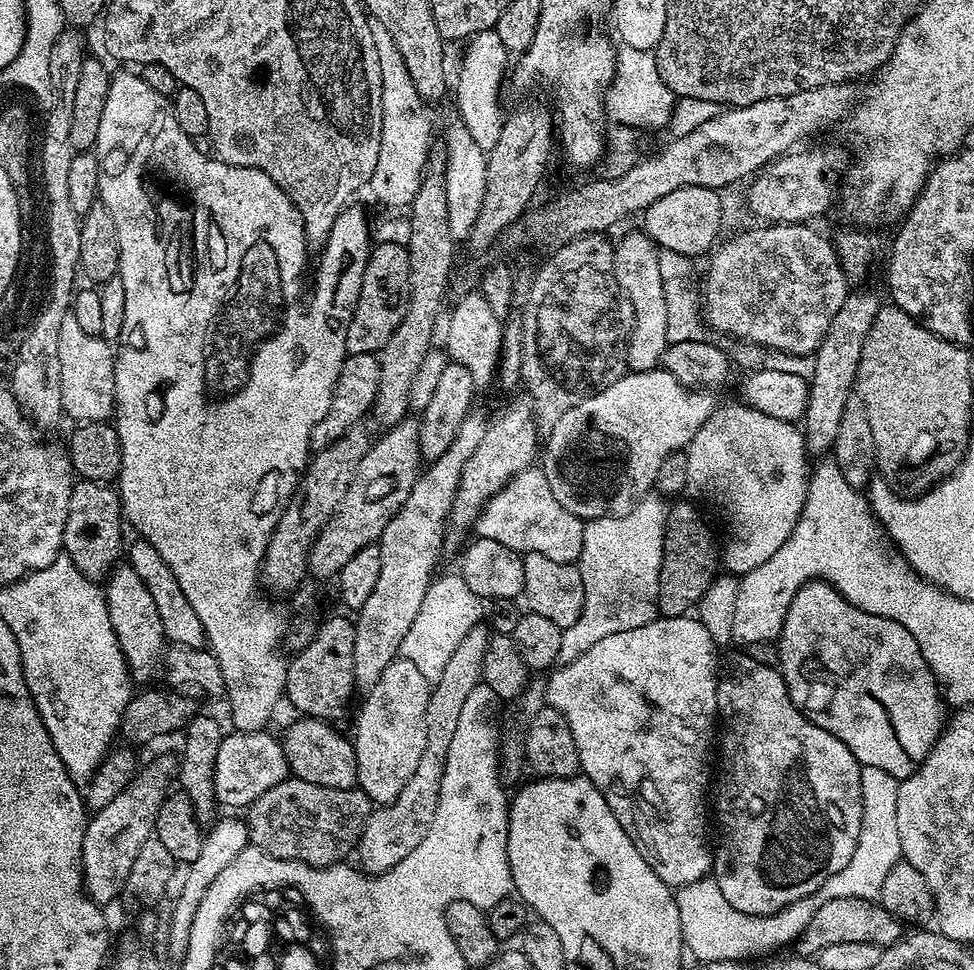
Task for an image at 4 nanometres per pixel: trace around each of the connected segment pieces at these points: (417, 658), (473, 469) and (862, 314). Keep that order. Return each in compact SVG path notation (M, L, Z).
M459 574L437 575L426 590L426 598L422 598L422 610L418 610L418 618L414 618L410 630L406 630L406 638L402 638L400 656L414 662L414 666L418 666L424 676L439 676L450 654L454 654L458 642L462 642L465 634L481 621L485 612L480 596L474 594L470 586L466 586Z
M519 394L494 419L486 430L486 438L482 438L478 450L470 454L466 466L462 466L462 478L458 482L458 494L454 498L452 508L448 511L448 524L464 532L473 527L480 516L484 504L498 494L522 470L533 467L538 456L538 445L542 440L542 433L536 422L536 412L532 408L532 401L527 395Z
M852 290L846 299L842 302L842 307L838 314L834 314L834 322L830 322L830 330L822 338L820 345L816 347L812 356L814 360L814 374L808 385L808 401L806 410L802 417L802 431L804 433L804 447L809 453L816 454L827 453L834 446L834 438L838 438L838 422L842 422L842 409L846 402L854 395L856 386L856 371L858 362L862 358L862 346L866 334L870 334L870 326L882 306L882 299L876 292L860 292L864 290Z

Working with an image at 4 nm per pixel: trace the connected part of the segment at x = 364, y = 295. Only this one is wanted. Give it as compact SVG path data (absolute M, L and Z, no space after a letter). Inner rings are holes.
M377 243L369 251L368 265L362 278L362 290L358 294L356 309L346 330L346 346L351 354L379 353L382 346L398 330L408 305L410 262L408 250L402 244Z

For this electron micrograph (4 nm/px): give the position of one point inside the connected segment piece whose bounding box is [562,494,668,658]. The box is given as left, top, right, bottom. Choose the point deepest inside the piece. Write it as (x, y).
(621, 558)

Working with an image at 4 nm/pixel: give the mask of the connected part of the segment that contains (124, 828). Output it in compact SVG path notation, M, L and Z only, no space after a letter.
M175 755L160 756L145 768L143 765L118 798L95 809L83 834L84 888L94 903L108 906L115 896L117 899L123 893L126 878L130 878L130 870L134 867L134 858L138 858L144 843L153 839L158 810L168 797L177 772Z

